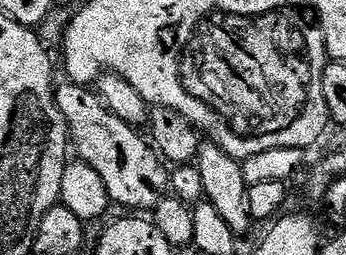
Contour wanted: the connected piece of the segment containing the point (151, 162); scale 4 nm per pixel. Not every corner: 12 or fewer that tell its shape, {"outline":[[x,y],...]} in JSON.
{"outline":[[60,82],[78,158],[112,204],[154,209],[164,160],[94,90]]}

